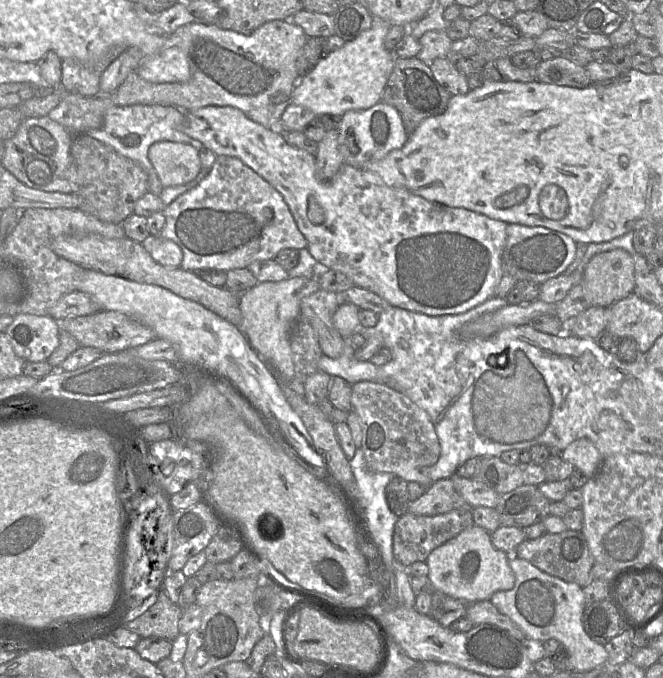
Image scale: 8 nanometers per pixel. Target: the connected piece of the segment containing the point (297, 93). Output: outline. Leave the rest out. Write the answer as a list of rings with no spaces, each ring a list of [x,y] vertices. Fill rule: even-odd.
[[[375,19],[371,28],[362,32],[355,39],[346,41],[340,49],[330,52],[310,73],[300,78],[293,90],[291,102],[311,110],[317,117],[327,114],[336,118],[349,110],[366,110],[380,102],[396,61],[394,52],[389,52],[384,45],[389,27],[389,24]]]

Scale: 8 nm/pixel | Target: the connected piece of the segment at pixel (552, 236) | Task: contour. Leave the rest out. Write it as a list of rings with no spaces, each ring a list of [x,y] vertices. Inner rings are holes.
[[[508,224],[506,234],[502,268],[504,275],[511,275],[517,281],[528,281],[541,285],[564,273],[576,255],[577,243],[572,238],[546,227]]]

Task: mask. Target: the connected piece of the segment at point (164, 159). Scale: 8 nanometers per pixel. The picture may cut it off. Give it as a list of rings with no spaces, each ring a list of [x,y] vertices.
[[[156,142],[148,156],[163,187],[184,185],[201,170],[199,149],[189,143]]]

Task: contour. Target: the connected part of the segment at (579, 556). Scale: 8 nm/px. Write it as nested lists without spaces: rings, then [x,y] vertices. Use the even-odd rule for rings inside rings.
[[[570,529],[561,533],[547,532],[535,539],[525,539],[517,546],[514,553],[543,572],[581,587],[588,584],[589,573],[595,564],[583,533]]]

